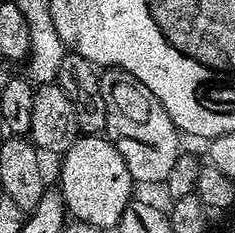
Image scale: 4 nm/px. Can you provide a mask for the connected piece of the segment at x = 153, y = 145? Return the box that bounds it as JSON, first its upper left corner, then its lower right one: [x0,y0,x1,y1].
[100,68,179,186]

